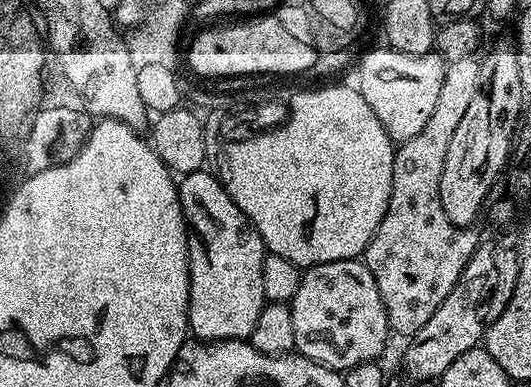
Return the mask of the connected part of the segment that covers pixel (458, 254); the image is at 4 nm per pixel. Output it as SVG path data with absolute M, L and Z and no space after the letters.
M478 57L453 60L446 63L446 68L433 116L429 116L425 128L421 128L413 140L398 143L389 208L365 251L365 261L369 272L373 272L373 280L377 280L377 292L381 292L391 330L404 336L425 328L429 316L441 308L441 300L453 292L465 264L469 264L481 241L474 229L454 226L449 216L445 216L445 208L441 208L441 168L445 168L445 152L457 124L461 124L473 101L473 92L477 92L481 62Z

